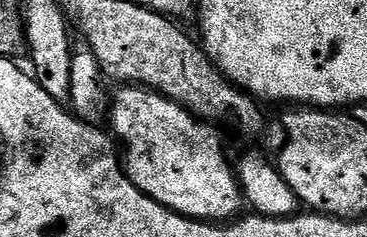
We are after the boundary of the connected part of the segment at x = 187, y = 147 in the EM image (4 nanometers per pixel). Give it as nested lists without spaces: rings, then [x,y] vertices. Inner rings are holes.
[[[123,86],[118,91],[109,104],[109,120],[111,116],[118,143],[127,147],[125,171],[133,186],[191,220],[234,221],[240,215],[239,207],[244,207],[245,197],[239,190],[233,164],[227,161],[223,144],[211,129],[214,127],[150,88]]]

